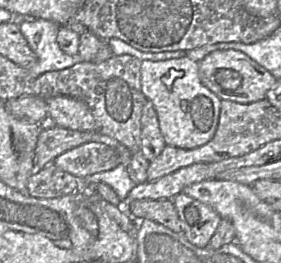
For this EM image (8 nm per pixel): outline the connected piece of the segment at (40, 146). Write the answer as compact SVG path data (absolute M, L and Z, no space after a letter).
M54 125L41 129L34 155L35 170L51 164L66 151L92 141L94 131L76 131Z

